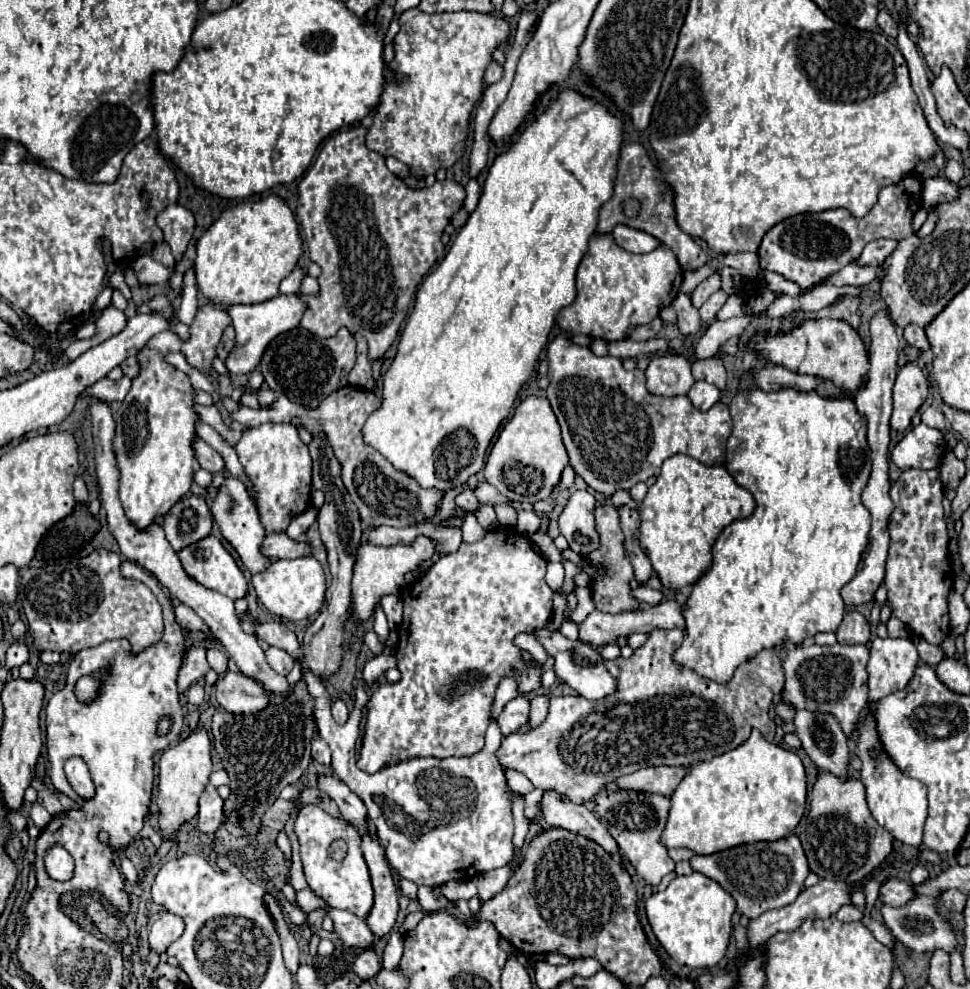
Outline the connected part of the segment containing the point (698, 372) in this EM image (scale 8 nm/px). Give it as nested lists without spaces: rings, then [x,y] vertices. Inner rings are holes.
[[[709,357],[709,359],[703,359],[703,361],[695,361],[693,363],[693,377],[695,379],[703,379],[707,383],[713,383],[721,391],[725,389],[725,367],[715,357]]]

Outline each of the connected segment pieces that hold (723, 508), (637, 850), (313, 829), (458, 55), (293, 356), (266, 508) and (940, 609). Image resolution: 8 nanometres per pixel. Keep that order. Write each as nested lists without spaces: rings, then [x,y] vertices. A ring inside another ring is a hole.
[[[677,453],[665,459],[657,481],[639,505],[639,543],[665,587],[681,589],[693,585],[711,565],[711,549],[719,533],[735,519],[755,511],[753,495],[735,483],[723,465],[705,465],[689,455]]]
[[[605,791],[595,799],[595,811],[605,823],[607,831],[613,835],[623,855],[635,867],[637,875],[643,877],[651,887],[657,887],[661,877],[675,869],[675,861],[667,855],[665,845],[661,845],[661,833],[667,823],[669,799],[663,795],[645,795],[637,791]]]
[[[305,805],[295,819],[295,833],[301,843],[301,861],[309,887],[319,893],[331,907],[347,909],[353,915],[365,919],[373,907],[373,887],[367,863],[361,853],[359,829],[349,827],[341,819],[333,819],[315,805]],[[335,839],[345,839],[347,843],[347,855],[343,861],[333,861],[327,855],[327,849]]]
[[[413,7],[399,17],[395,57],[389,69],[409,75],[407,81],[387,83],[381,105],[367,133],[367,147],[407,163],[415,175],[449,169],[467,149],[469,117],[483,95],[483,73],[493,61],[491,51],[507,45],[511,23],[503,15],[477,11],[423,13]]]
[[[295,327],[275,337],[261,359],[261,373],[275,395],[289,395],[295,403],[319,403],[325,395],[347,385],[347,375],[355,365],[355,339],[347,327],[341,327],[335,337],[321,339],[303,327]]]
[[[263,423],[245,429],[235,449],[257,491],[255,501],[265,531],[285,531],[289,521],[301,515],[311,501],[311,455],[307,445],[299,439],[295,427],[285,423]]]
[[[907,469],[891,487],[891,499],[895,503],[895,511],[889,517],[889,557],[885,567],[885,587],[887,587],[887,601],[891,603],[893,615],[899,617],[911,631],[933,645],[941,645],[943,639],[949,635],[949,613],[947,613],[947,597],[953,585],[951,575],[951,559],[949,559],[949,533],[943,517],[943,483],[937,469],[923,471],[923,469]]]

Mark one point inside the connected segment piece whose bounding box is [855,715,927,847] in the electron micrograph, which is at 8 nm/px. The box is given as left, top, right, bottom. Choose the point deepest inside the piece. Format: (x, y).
(899, 804)

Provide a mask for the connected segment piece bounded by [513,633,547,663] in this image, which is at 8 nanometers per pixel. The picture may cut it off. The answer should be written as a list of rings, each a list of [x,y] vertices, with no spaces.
[[[519,633],[519,635],[515,635],[513,643],[515,643],[519,649],[529,651],[537,661],[541,661],[541,663],[547,661],[545,651],[541,651],[541,645],[537,643],[537,639],[533,639],[533,635],[529,635],[529,633]]]

